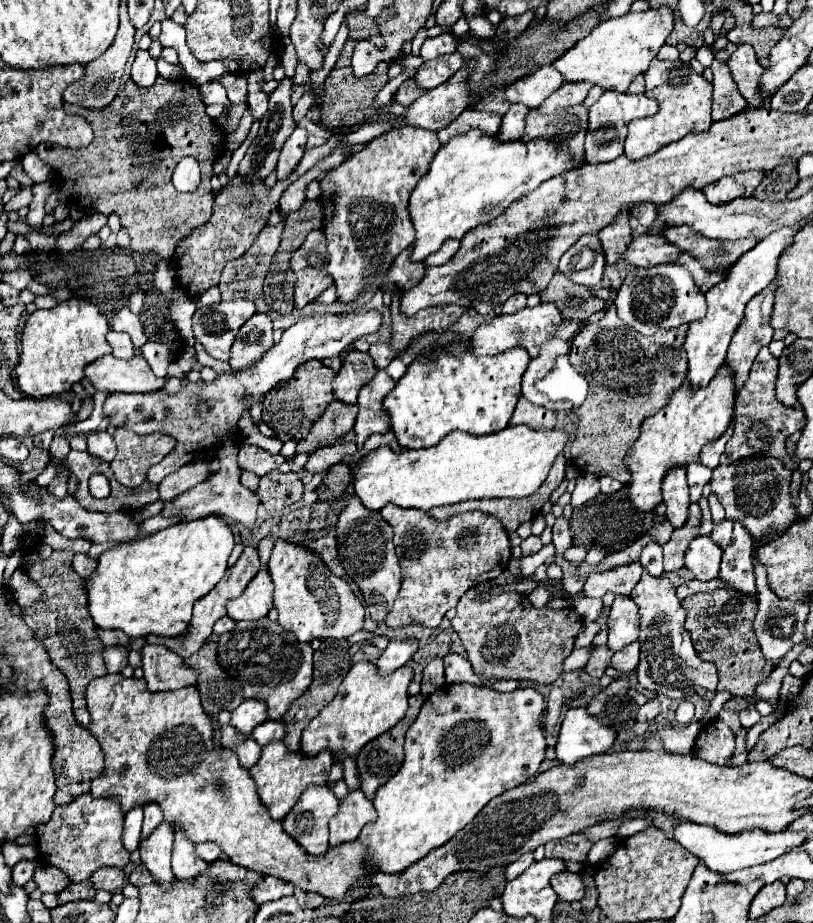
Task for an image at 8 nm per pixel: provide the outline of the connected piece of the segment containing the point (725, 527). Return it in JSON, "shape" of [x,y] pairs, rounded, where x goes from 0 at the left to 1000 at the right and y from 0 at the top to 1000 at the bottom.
{"shape":[[[891,563],[881,568],[873,579],[873,583],[886,589],[886,594],[893,594],[898,589],[898,581],[900,581],[900,563]]]}

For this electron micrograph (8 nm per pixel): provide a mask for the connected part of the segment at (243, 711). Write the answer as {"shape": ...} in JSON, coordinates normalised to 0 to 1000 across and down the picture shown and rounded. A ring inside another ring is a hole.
{"shape":[[[300,758],[288,771],[285,771],[285,780],[283,784],[295,793],[295,795],[303,795],[308,797],[308,793],[330,780],[330,774],[327,774],[327,761],[322,758]]]}

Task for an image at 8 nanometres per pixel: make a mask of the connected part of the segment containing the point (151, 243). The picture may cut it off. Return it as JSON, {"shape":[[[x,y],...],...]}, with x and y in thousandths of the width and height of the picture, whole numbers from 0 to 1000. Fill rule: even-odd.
{"shape":[[[197,82],[192,91],[185,95],[172,95],[162,87],[157,87],[153,98],[130,117],[108,119],[108,117],[91,115],[91,113],[79,113],[79,117],[84,124],[96,124],[106,132],[111,132],[116,141],[116,154],[96,163],[76,160],[69,156],[49,156],[44,165],[76,193],[74,195],[76,206],[81,208],[84,217],[91,221],[98,221],[103,228],[116,228],[128,234],[143,232],[162,258],[162,271],[167,273],[185,271],[185,273],[197,275],[199,280],[212,280],[221,260],[229,258],[239,247],[248,245],[258,236],[261,178],[271,169],[271,165],[278,160],[278,150],[271,141],[266,143],[261,128],[256,128],[253,115],[246,108],[244,95],[234,87],[229,89],[224,85],[204,87]],[[226,169],[241,171],[251,184],[248,199],[244,208],[239,210],[224,210],[212,202],[212,186]]]}

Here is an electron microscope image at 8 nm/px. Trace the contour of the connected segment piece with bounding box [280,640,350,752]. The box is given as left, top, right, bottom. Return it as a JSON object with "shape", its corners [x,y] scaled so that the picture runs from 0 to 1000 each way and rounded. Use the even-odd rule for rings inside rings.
{"shape":[[[399,693],[394,698],[394,704],[386,706],[386,739],[381,743],[381,748],[359,761],[359,765],[354,767],[354,771],[344,778],[352,784],[352,797],[349,797],[349,806],[357,815],[367,815],[369,810],[369,795],[376,789],[376,784],[391,776],[391,771],[413,754],[413,748],[418,743],[418,739],[423,737],[426,728],[431,726],[431,713],[428,713],[428,704],[431,698],[426,693]]]}

